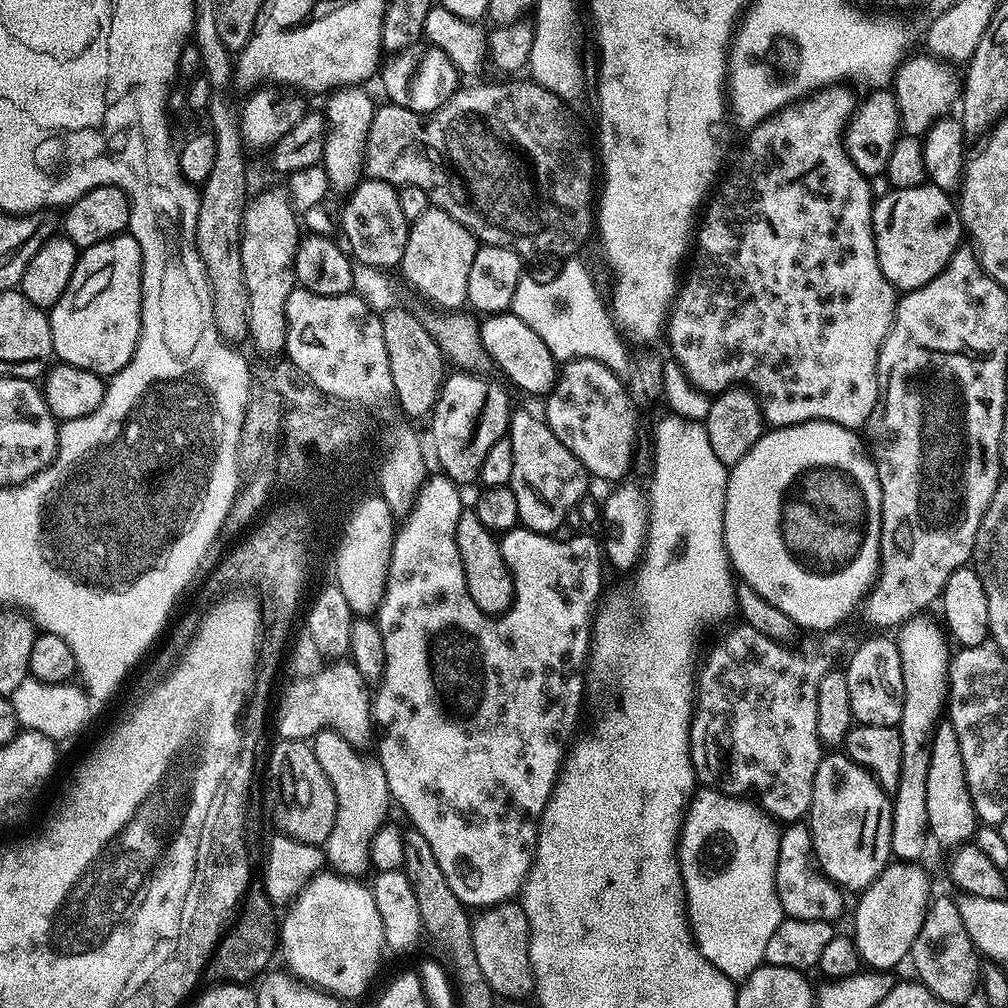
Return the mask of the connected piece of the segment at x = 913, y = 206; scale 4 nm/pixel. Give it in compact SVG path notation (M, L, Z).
M925 182L922 186L910 186L889 190L885 196L879 197L872 206L872 229L878 254L878 266L882 274L892 283L892 287L901 293L912 292L918 286L926 286L950 262L950 258L961 247L962 225L957 201L951 195L938 190Z

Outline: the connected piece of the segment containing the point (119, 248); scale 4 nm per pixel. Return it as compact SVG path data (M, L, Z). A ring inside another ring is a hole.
M130 234L111 236L108 240L83 249L77 255L70 286L50 310L52 350L57 361L90 370L101 378L111 378L130 362L140 337L142 310L142 250Z

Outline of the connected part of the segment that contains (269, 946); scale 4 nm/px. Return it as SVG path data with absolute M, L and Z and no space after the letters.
M253 881L245 893L235 922L208 961L204 975L207 983L249 983L256 974L261 975L270 966L268 964L280 944L280 918L275 911L276 906L265 894L263 883Z

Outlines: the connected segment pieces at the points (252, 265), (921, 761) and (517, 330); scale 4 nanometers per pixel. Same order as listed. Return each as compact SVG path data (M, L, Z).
M283 187L272 188L269 192L260 192L251 197L248 201L248 207L244 209L244 227L240 234L240 246L241 246L241 258L242 258L242 273L245 274L246 290L248 291L249 298L249 310L248 310L248 337L250 344L253 344L258 351L261 352L261 357L264 358L276 358L276 356L285 351L288 342L288 323L286 322L286 302L290 298L293 288L297 287L296 282L296 248L300 245L302 239L302 231L300 232L300 224L298 221L298 213L292 206L292 201L288 199L287 191Z
M921 614L901 624L895 633L896 649L902 658L904 701L898 725L902 738L902 770L892 801L892 854L900 862L923 861L924 847L930 844L926 818L926 773L930 770L932 735L941 723L948 699L949 637L939 623Z
M492 314L485 320L488 321L480 324L480 340L494 364L504 371L503 379L513 389L521 388L532 396L547 397L556 385L558 362L552 357L550 350L546 350L546 342L542 342L542 338L538 338L538 334L534 334L534 330L530 330L530 326L526 326L526 322L522 322L522 318L517 316Z

